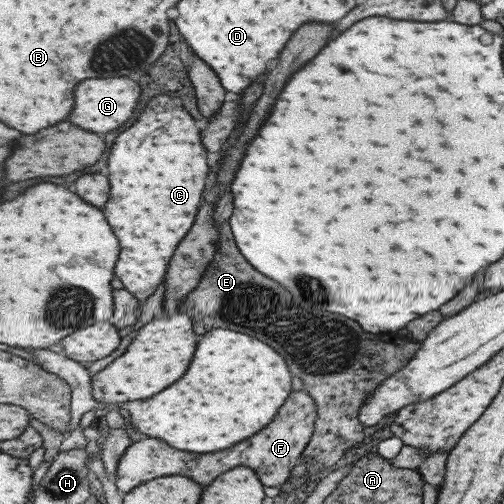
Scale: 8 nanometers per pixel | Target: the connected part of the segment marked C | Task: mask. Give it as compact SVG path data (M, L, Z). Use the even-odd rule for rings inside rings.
M157 96L153 106L147 106L143 114L139 116L139 122L125 130L109 156L109 172L111 172L111 200L107 204L107 218L117 230L117 236L121 238L121 246L125 250L121 252L121 262L117 264L117 278L123 283L125 289L133 292L141 302L157 292L161 282L166 280L169 265L174 258L177 246L187 236L187 232L193 228L197 220L197 212L203 200L203 194L207 190L209 180L209 158L207 148L203 144L203 130L197 126L197 120L193 114L181 106L175 98L169 96Z

